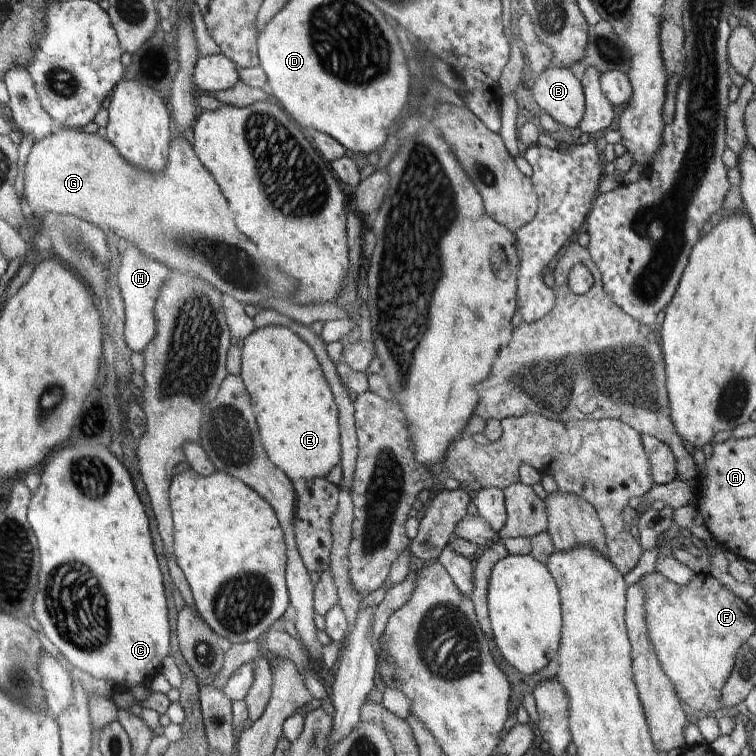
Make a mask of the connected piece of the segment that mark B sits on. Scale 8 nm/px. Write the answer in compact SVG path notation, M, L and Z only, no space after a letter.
M548 66L532 82L530 98L564 129L578 130L584 118L585 96L576 75L566 67Z

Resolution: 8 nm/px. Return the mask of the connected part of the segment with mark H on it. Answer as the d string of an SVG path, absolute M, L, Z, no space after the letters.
M128 244L126 251L120 257L117 272L119 289L125 304L125 341L132 352L140 352L156 334L154 316L155 302L160 296L165 280L170 276L170 270L158 261L144 256L134 245Z

